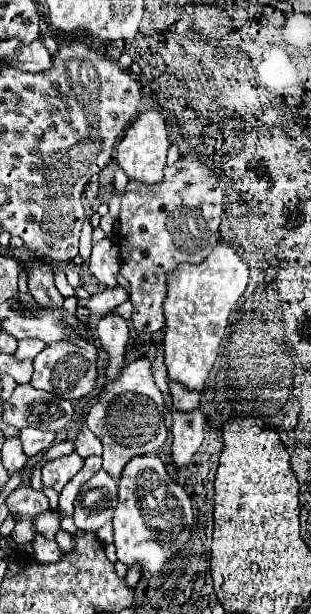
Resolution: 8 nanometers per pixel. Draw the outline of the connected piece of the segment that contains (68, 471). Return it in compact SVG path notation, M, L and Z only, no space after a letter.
M77 453L59 457L49 461L43 467L43 485L53 487L57 493L61 493L61 489L67 485L67 481L83 467L83 457L79 457Z

